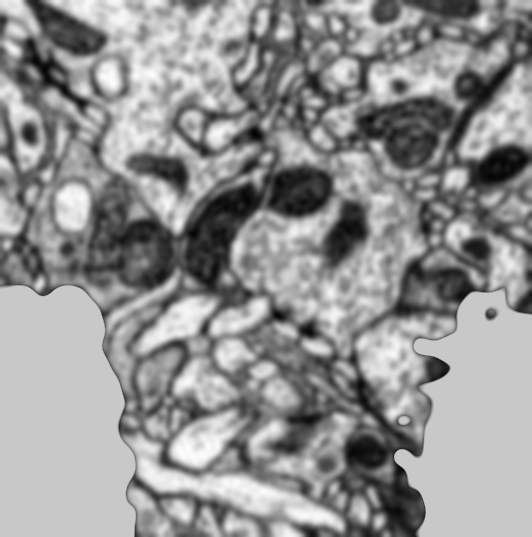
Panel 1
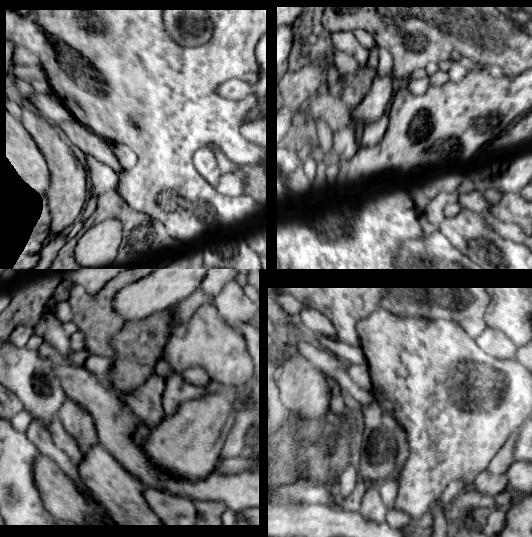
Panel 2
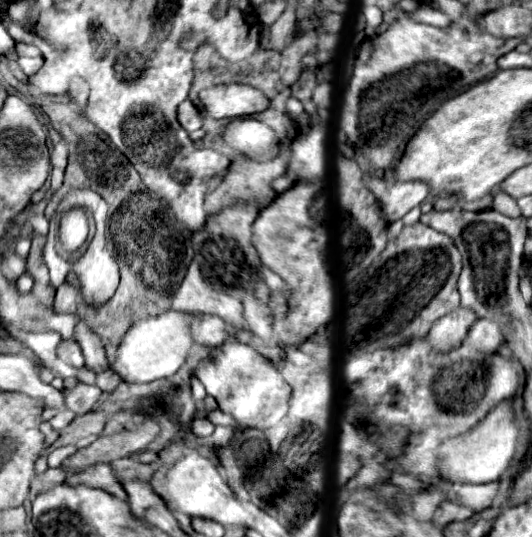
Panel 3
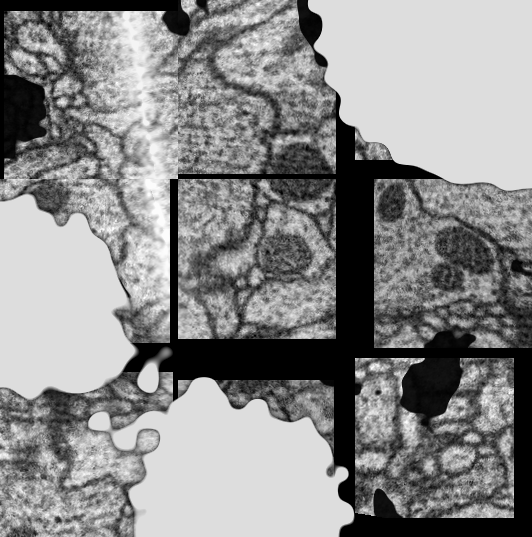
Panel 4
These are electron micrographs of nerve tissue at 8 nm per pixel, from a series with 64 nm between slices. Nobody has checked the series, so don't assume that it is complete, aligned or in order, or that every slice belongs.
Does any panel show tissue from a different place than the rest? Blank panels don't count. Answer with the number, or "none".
4

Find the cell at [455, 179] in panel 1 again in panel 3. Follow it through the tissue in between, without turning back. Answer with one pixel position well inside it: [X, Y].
[397, 200]

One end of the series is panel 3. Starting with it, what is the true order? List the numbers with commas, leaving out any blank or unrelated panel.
3, 2, 1

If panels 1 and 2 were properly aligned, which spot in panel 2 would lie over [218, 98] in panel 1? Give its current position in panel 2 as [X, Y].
[227, 144]

